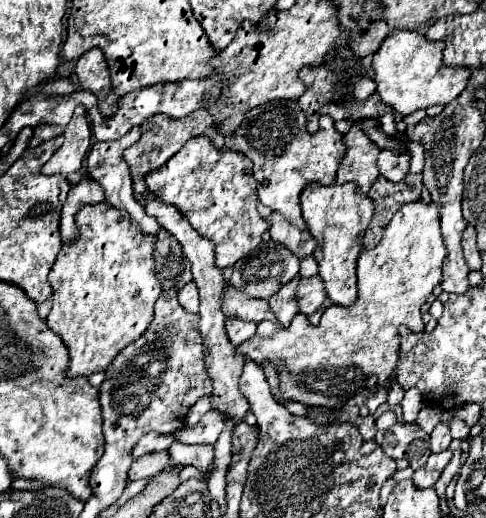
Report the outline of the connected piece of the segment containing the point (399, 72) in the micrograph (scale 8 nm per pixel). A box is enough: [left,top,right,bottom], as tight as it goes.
[372,30,470,116]

